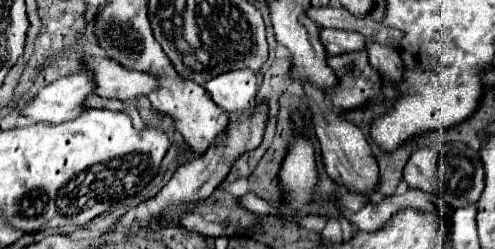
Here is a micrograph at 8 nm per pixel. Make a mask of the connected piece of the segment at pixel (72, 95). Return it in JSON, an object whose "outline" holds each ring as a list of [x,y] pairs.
{"outline":[[[77,73],[69,77],[61,77],[47,87],[43,87],[25,107],[23,117],[31,123],[63,123],[79,117],[83,109],[83,101],[95,89],[89,73]]]}

